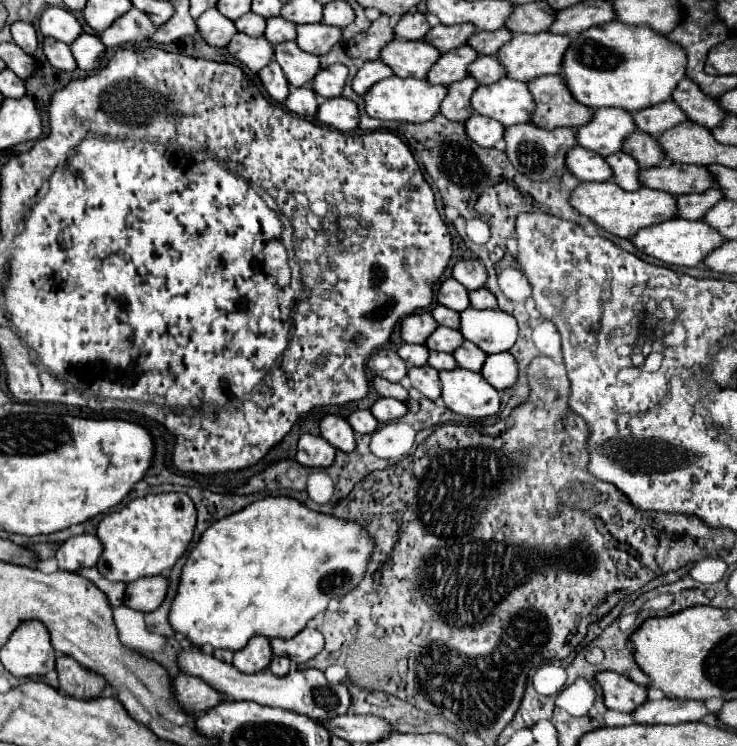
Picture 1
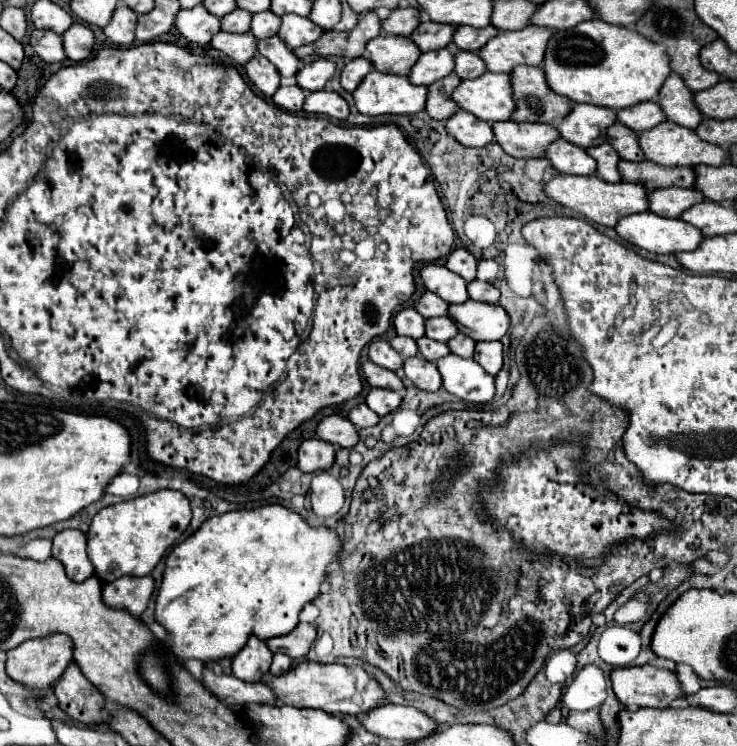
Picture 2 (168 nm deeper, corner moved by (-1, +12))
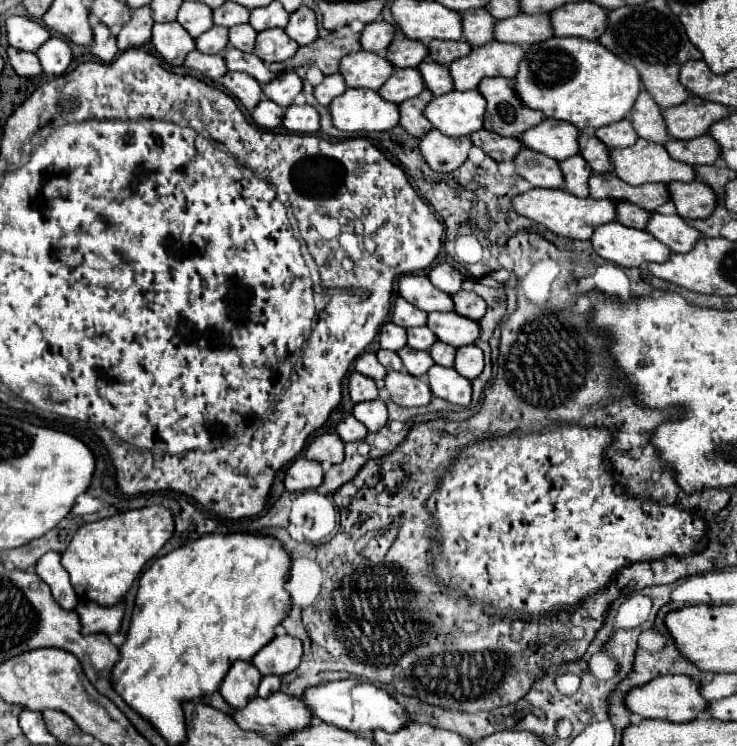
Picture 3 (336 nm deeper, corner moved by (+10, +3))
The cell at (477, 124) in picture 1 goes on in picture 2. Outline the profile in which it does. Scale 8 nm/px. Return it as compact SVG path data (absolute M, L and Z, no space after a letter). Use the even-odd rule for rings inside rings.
M458 110L450 120L448 120L448 132L464 146L470 148L482 148L494 140L492 124L484 120L476 120L470 112Z

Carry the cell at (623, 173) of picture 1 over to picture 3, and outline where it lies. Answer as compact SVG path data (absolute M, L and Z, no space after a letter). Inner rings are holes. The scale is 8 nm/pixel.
M575 155L575 157L561 161L559 169L561 169L563 179L565 179L565 189L571 195L575 195L575 197L587 197L589 195L587 179L593 171L589 171L589 165L585 163L585 159L581 159L581 155Z

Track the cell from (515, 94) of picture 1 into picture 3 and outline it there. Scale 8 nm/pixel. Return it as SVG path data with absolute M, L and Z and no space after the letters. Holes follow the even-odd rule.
M451 91L435 97L423 115L447 137L463 137L483 127L485 99L477 91Z

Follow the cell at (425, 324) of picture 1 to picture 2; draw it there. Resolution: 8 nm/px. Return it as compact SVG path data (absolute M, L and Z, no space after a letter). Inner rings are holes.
M404 308L394 318L396 332L400 336L410 336L414 340L424 336L424 324L426 324L426 318L420 316L420 312L416 312L416 308Z

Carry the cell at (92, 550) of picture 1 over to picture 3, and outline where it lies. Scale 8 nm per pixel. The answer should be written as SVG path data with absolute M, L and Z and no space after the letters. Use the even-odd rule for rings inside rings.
M45 553L35 567L35 573L41 577L41 581L45 581L51 587L51 595L55 597L55 601L65 609L71 611L77 605L77 595L71 589L69 583L69 573L65 573L63 565L61 565L61 555L59 553Z

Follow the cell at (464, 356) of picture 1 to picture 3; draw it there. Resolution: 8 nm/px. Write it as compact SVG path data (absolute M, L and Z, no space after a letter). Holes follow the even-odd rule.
M435 341L433 347L429 349L429 355L433 357L435 363L445 365L445 367L453 367L453 359L455 359L455 347L443 343L443 341Z

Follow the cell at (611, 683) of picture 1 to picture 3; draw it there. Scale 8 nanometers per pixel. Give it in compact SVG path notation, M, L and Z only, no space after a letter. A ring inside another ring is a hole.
M663 675L653 681L649 681L643 687L635 687L627 699L627 707L631 713L645 717L645 719L663 719L663 721L673 721L673 723L687 723L691 719L697 719L699 715L705 713L709 703L701 695L701 685L695 683L687 675Z

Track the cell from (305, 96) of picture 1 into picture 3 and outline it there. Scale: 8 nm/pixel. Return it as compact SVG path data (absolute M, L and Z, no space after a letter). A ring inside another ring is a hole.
M265 99L259 101L259 105L251 111L251 119L255 121L255 125L259 125L261 129L277 129L283 121L283 109L279 105L275 105L273 101Z

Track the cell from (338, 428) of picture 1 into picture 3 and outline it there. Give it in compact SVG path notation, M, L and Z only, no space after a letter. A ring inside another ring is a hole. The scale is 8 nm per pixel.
M325 433L313 439L313 443L307 447L305 457L311 461L329 461L329 463L341 463L343 461L343 441L337 433Z

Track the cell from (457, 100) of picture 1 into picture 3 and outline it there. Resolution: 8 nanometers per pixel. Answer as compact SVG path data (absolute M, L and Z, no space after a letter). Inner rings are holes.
M425 89L423 93L419 93L415 99L409 99L405 103L399 105L399 125L409 133L409 135L415 135L415 137L423 137L431 125L429 121L425 119L423 115L423 109L427 105L427 101L431 101L433 95Z

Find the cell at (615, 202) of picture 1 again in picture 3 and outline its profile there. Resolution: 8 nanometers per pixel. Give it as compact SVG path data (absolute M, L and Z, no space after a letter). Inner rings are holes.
M529 189L527 193L521 193L511 199L513 211L517 215L523 215L549 231L553 231L559 237L569 237L569 239L589 239L595 231L595 227L605 225L615 221L615 203L609 199L579 199L569 195L565 189Z

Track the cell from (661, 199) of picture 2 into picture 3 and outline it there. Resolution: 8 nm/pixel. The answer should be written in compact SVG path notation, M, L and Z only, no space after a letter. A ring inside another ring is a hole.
M619 201L615 205L615 211L617 211L617 219L621 225L625 227L633 227L633 229L643 229L647 225L647 213L637 207L637 205L629 205L629 201Z

